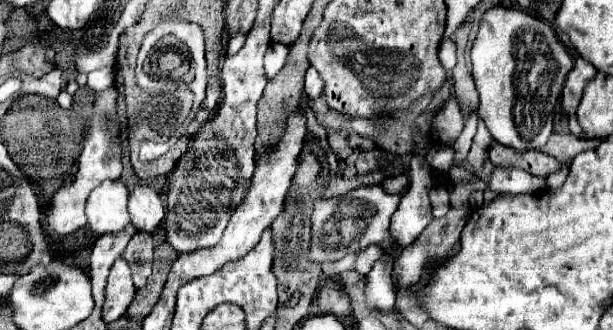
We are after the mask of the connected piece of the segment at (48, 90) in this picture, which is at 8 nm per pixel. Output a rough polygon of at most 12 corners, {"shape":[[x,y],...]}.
{"shape":[[63,72],[35,78],[21,74],[21,94],[55,100],[63,88]]}

